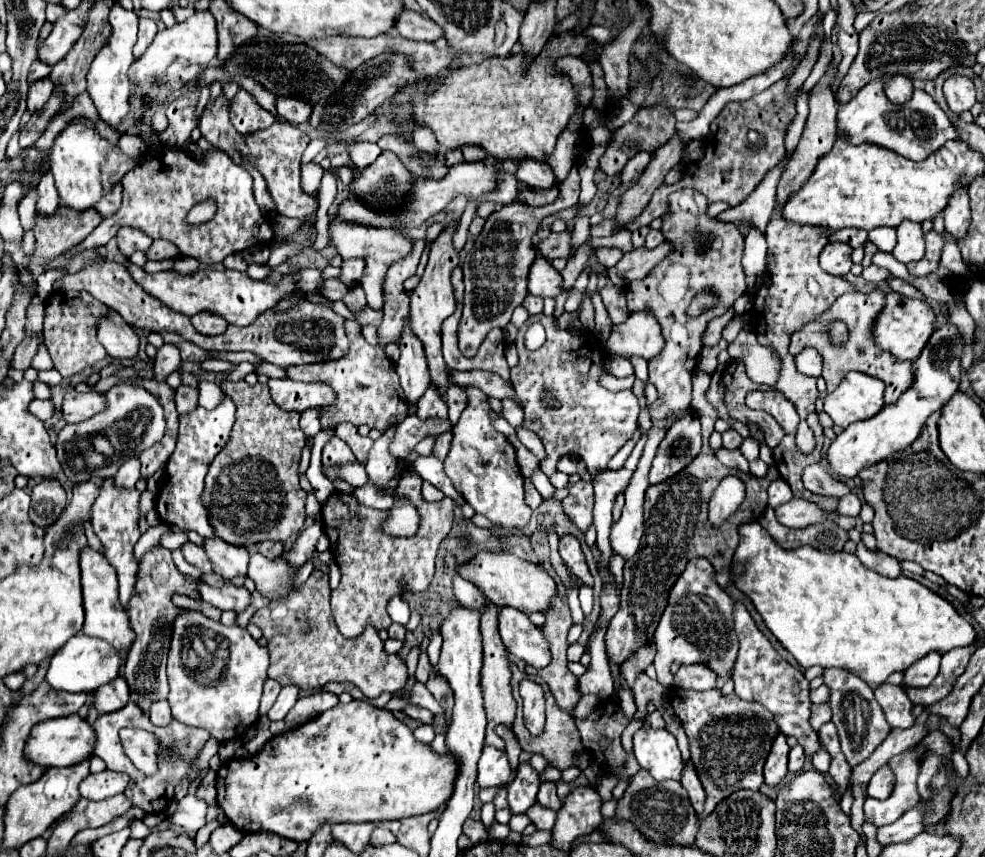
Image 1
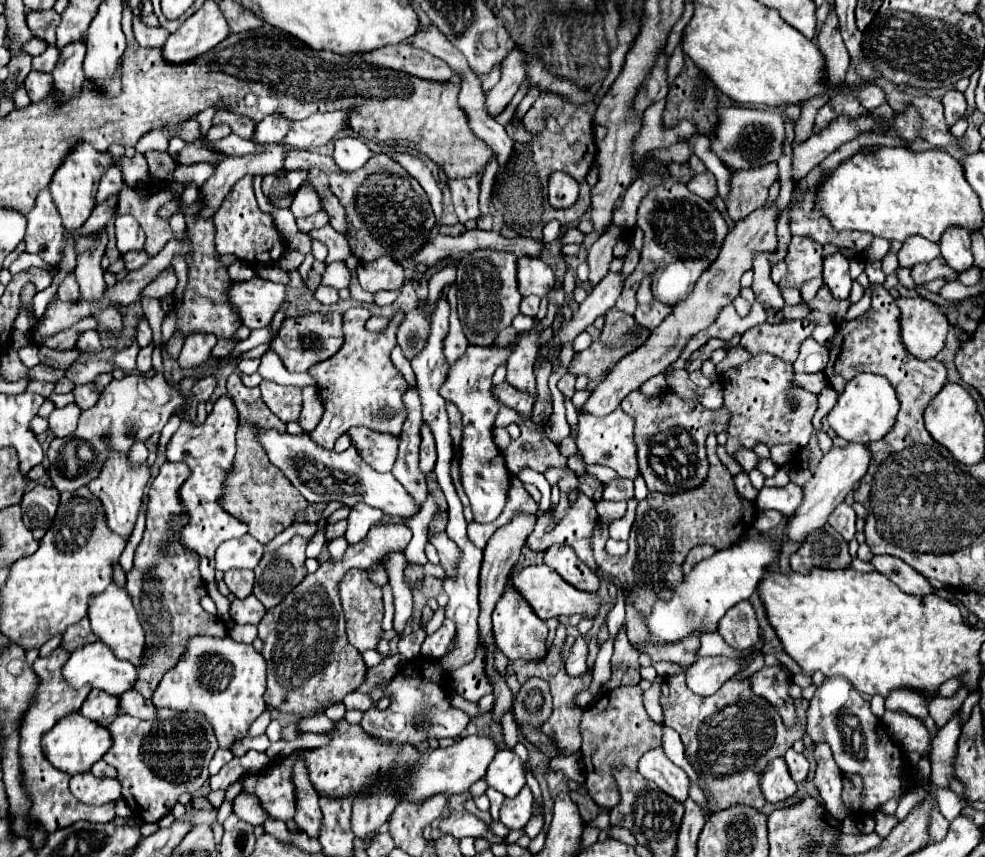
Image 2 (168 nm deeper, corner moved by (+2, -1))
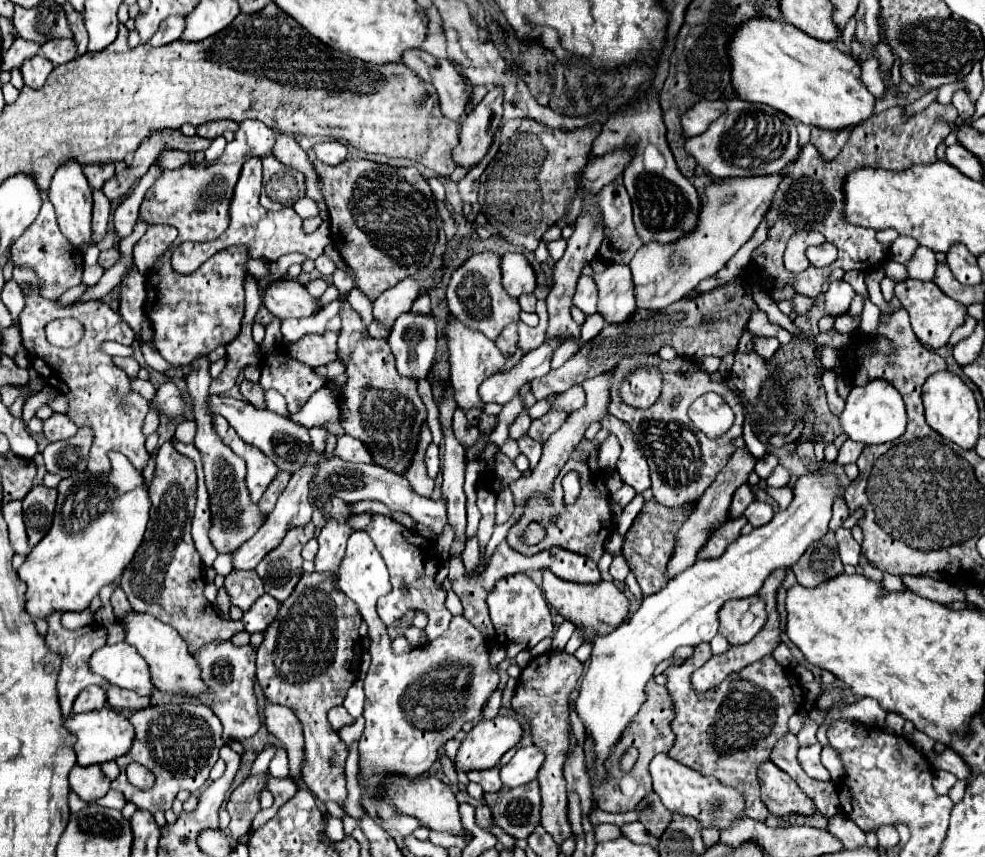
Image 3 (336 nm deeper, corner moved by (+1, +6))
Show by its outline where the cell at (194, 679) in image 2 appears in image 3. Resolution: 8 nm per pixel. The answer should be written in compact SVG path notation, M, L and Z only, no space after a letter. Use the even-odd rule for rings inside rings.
M216 640L196 650L194 658L202 670L202 680L208 688L206 692L198 694L196 700L210 706L214 714L220 718L224 726L224 742L230 744L232 740L244 740L254 736L262 726L258 716L258 700L254 694L256 648L252 644L234 646L230 640L222 640L222 642Z

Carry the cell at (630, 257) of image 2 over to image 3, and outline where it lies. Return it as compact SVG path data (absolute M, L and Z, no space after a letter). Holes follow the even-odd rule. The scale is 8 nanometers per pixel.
M610 264L606 272L596 274L598 284L598 312L606 322L626 322L634 310L634 284L626 264Z

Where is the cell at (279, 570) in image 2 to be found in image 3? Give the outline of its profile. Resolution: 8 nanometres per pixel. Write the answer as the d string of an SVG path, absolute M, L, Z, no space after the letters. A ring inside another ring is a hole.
M312 522L306 526L296 526L284 536L282 544L270 550L262 558L262 564L258 564L256 572L260 580L264 580L264 590L278 602L284 602L298 584L302 576L300 552L304 544L314 536L316 526Z

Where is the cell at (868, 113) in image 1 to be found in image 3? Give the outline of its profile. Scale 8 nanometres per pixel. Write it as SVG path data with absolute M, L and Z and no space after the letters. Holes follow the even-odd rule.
M786 168L770 176L728 178L720 184L712 182L710 186L706 186L702 194L700 222L690 236L684 236L678 242L666 246L644 244L630 260L634 278L634 298L638 308L662 310L690 294L704 278L718 274L720 268L756 232L762 216L772 204L774 192L778 190L782 176L786 176Z

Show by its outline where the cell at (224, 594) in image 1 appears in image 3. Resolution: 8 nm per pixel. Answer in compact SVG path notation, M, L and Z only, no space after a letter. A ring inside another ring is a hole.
M270 594L260 596L250 610L246 610L242 614L242 624L244 628L252 634L252 632L264 632L268 628L268 624L276 618L276 612L280 608L280 602L274 600Z

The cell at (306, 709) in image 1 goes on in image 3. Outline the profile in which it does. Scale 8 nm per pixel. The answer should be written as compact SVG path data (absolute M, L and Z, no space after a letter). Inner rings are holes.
M344 706L332 708L332 710L328 712L328 720L330 720L330 724L332 724L332 728L334 728L334 730L342 728L344 724L352 724L352 722L354 722L354 718L346 712L346 708L344 708Z

